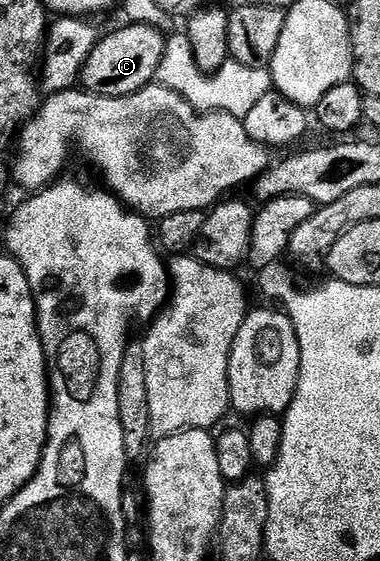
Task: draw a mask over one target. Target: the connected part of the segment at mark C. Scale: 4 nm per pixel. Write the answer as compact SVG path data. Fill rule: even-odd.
M136 23L133 27L120 27L105 34L86 57L86 65L80 74L79 86L98 97L126 97L138 93L156 79L158 65L162 65L166 35Z

